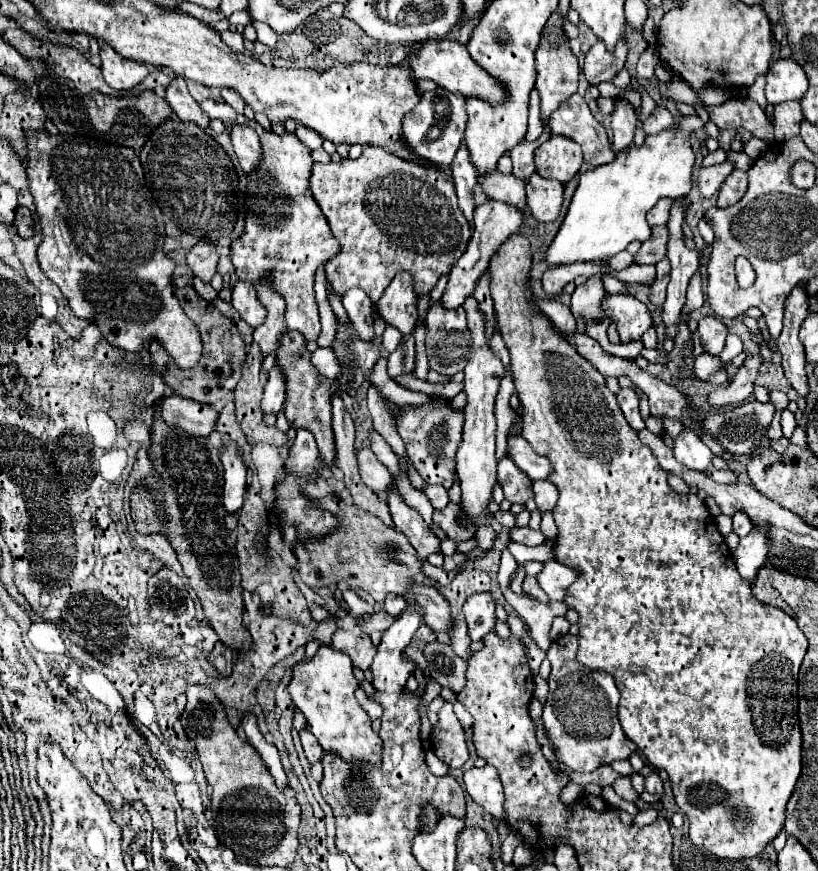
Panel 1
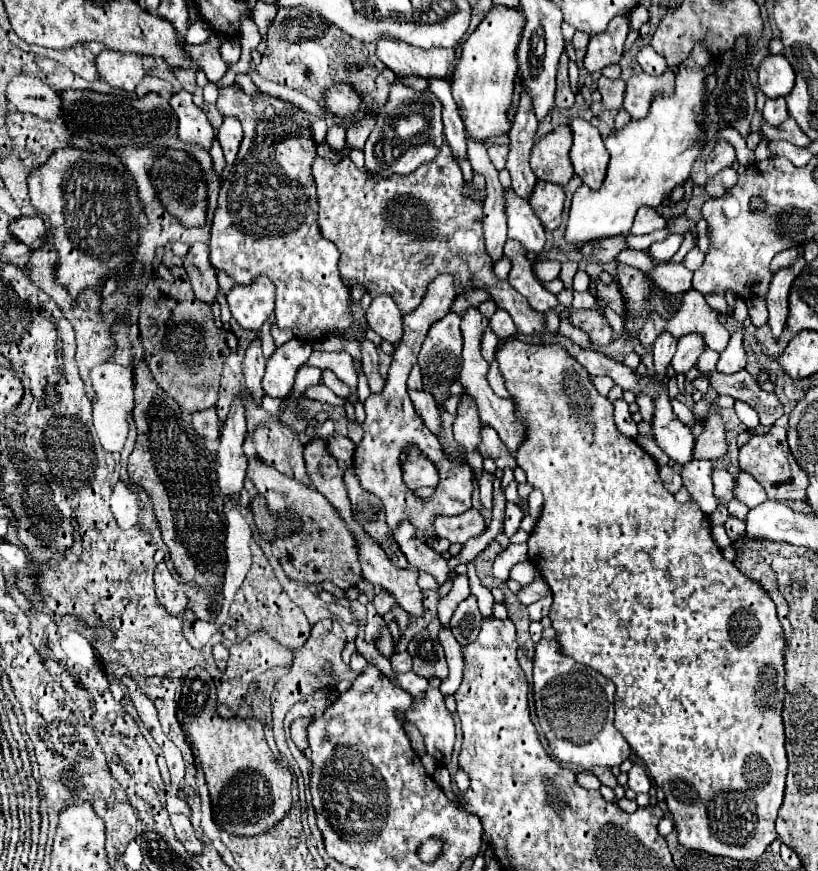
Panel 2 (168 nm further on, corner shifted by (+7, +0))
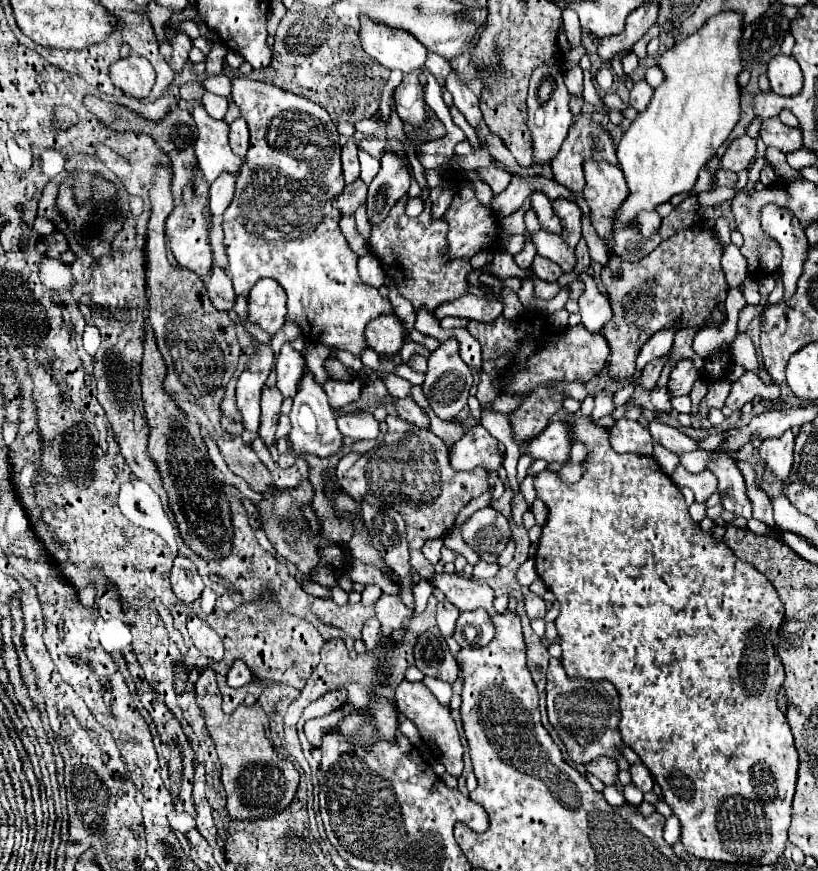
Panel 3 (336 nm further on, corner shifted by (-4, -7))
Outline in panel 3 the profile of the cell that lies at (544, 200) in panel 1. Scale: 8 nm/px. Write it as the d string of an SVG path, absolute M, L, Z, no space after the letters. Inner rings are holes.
M557 198L557 200L553 200L553 210L563 224L561 238L567 242L569 248L575 248L575 244L581 238L581 210L579 210L579 206L573 200Z

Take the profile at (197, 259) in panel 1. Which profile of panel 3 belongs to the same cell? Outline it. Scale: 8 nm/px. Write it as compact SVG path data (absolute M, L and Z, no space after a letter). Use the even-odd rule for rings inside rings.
M213 266L209 276L205 278L205 286L211 298L211 304L217 310L233 310L233 302L235 302L235 292L231 286L231 278L227 276L225 270L221 270L219 266Z

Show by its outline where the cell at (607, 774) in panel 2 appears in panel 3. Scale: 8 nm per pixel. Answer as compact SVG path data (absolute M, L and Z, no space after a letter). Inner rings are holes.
M597 758L591 764L587 764L585 768L589 774L597 776L605 786L613 786L617 780L617 772L619 772L617 762L611 758Z

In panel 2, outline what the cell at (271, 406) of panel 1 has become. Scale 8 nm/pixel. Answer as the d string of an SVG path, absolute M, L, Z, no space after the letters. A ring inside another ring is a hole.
M292 339L280 345L268 359L262 387L270 397L286 397L292 391L296 371L308 361L312 345L302 339Z

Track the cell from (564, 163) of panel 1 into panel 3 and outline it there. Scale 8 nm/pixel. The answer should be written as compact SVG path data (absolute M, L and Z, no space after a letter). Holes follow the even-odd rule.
M579 118L573 122L573 126L569 128L567 140L563 142L563 148L559 150L559 154L555 156L555 160L551 160L551 172L553 178L563 184L565 188L569 188L573 194L581 194L583 192L583 160L585 158L597 158L597 160L611 160L613 164L617 164L615 158L615 144L611 140L611 136L607 134L607 130L601 128L601 124L589 120L589 118Z

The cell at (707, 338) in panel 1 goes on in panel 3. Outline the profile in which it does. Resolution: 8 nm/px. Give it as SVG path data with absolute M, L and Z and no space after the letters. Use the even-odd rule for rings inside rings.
M685 358L681 362L677 362L677 366L673 368L671 376L669 376L669 392L671 396L679 396L679 394L689 394L691 392L691 386L693 382L699 378L697 374L697 368L693 366L693 360L691 358Z

